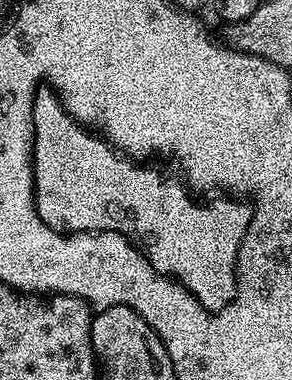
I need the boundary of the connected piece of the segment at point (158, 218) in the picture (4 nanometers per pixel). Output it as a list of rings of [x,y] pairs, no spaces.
[[[40,88],[35,92],[35,99],[33,100],[33,132],[35,136],[31,148],[31,171],[35,177],[35,210],[39,213],[41,220],[46,226],[53,228],[59,234],[65,235],[117,232],[121,236],[130,238],[147,255],[147,259],[151,261],[153,268],[157,272],[161,272],[166,278],[173,278],[176,282],[180,282],[206,310],[212,312],[224,310],[235,299],[235,291],[237,289],[237,275],[235,273],[237,256],[247,231],[251,229],[252,207],[248,203],[247,206],[243,203],[246,201],[232,200],[227,196],[212,197],[215,198],[212,202],[198,202],[197,199],[191,198],[195,196],[180,179],[179,183],[177,179],[170,178],[167,174],[162,174],[157,167],[149,166],[153,164],[144,164],[142,161],[128,157],[123,151],[116,149],[107,138],[92,132],[88,127],[84,126],[82,122],[79,122],[65,109],[62,102],[59,101],[58,94],[50,88]]]

